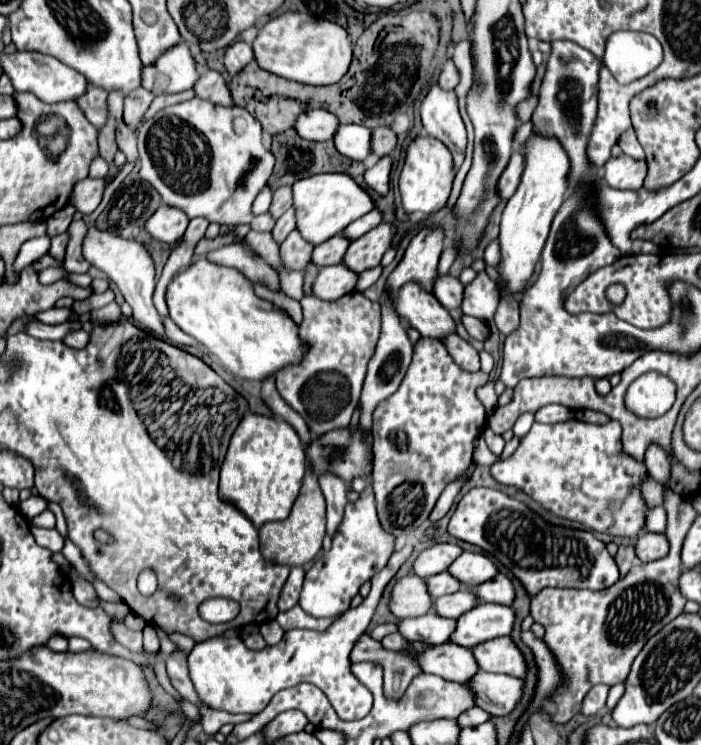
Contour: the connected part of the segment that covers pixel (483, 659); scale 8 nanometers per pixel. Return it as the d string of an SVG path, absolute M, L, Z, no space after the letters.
M509 636L481 642L479 646L473 646L471 652L473 652L473 658L475 658L479 670L507 674L507 676L515 676L515 678L523 678L527 672L525 658Z

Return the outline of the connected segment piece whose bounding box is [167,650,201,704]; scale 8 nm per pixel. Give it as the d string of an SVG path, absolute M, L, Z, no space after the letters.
M175 650L171 656L167 656L167 674L171 680L171 686L189 702L199 704L199 696L193 688L193 682L189 678L189 670L187 670L187 656L181 650Z

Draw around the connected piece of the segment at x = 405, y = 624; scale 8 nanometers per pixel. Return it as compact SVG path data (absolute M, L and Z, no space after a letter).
M427 612L425 616L405 618L397 624L397 632L405 640L419 640L427 644L443 644L449 640L455 630L455 620L441 618L435 612Z

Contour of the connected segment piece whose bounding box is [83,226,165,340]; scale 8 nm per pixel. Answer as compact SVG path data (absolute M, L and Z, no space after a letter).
M89 226L87 234L83 238L83 258L91 266L103 270L109 276L109 280L113 280L119 286L127 304L133 308L133 322L135 324L141 330L165 340L163 320L151 302L151 296L155 290L155 268L153 268L153 260L151 260L149 252L145 250L145 246L135 240L117 238L115 234L107 234L105 230L97 230L95 226Z

